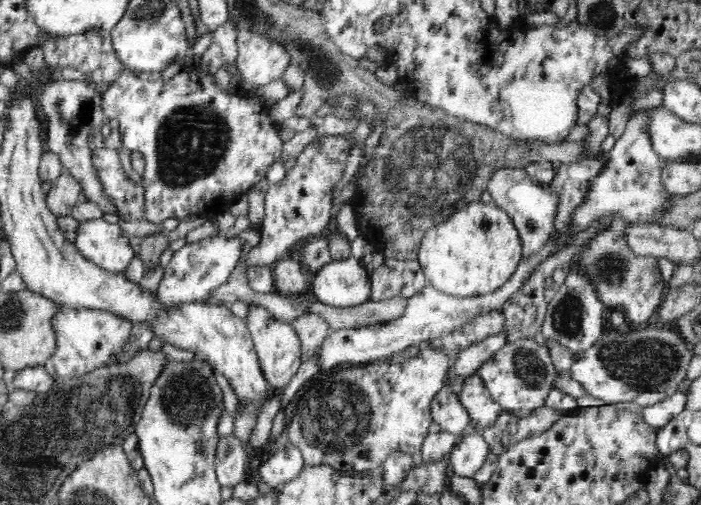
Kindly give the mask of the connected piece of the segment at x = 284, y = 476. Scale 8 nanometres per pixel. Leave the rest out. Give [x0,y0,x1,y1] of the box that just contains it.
[259,442,304,488]

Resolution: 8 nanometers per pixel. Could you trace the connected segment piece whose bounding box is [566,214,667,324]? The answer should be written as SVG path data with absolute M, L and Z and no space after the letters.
M619 214L598 218L596 222L607 222L600 235L589 238L586 244L566 264L568 270L579 270L594 289L596 297L605 309L619 311L624 318L640 324L648 322L661 310L666 297L666 280L660 274L658 257L638 254L627 242L625 235L632 226Z

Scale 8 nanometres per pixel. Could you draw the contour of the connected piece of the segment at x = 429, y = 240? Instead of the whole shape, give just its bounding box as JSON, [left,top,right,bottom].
[418,201,522,297]

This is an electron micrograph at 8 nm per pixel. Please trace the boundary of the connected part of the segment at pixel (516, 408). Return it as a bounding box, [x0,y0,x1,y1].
[478,338,558,418]

